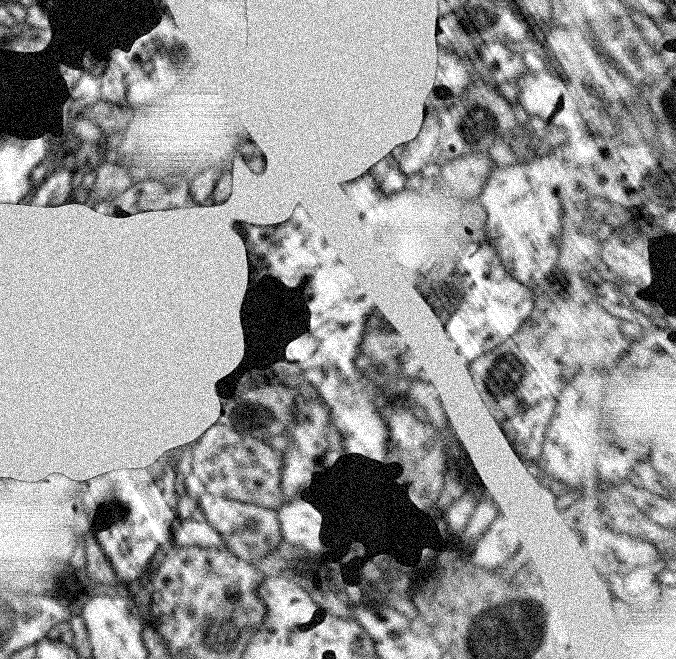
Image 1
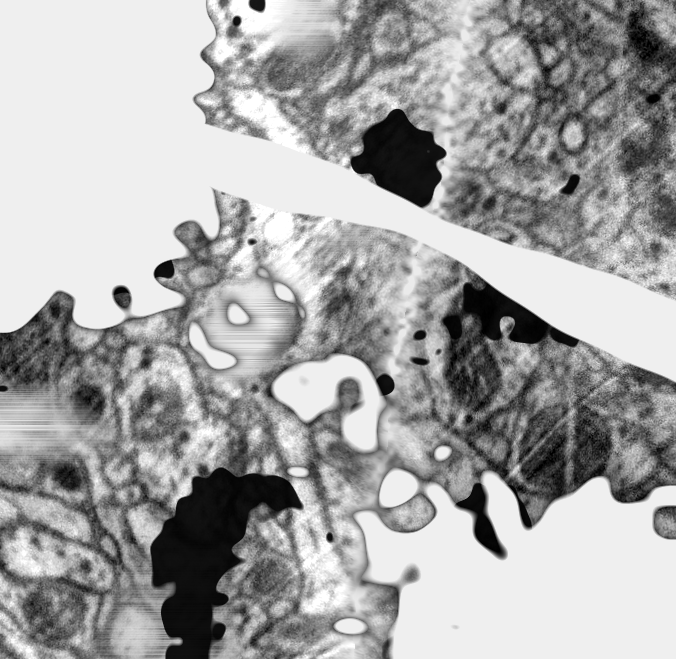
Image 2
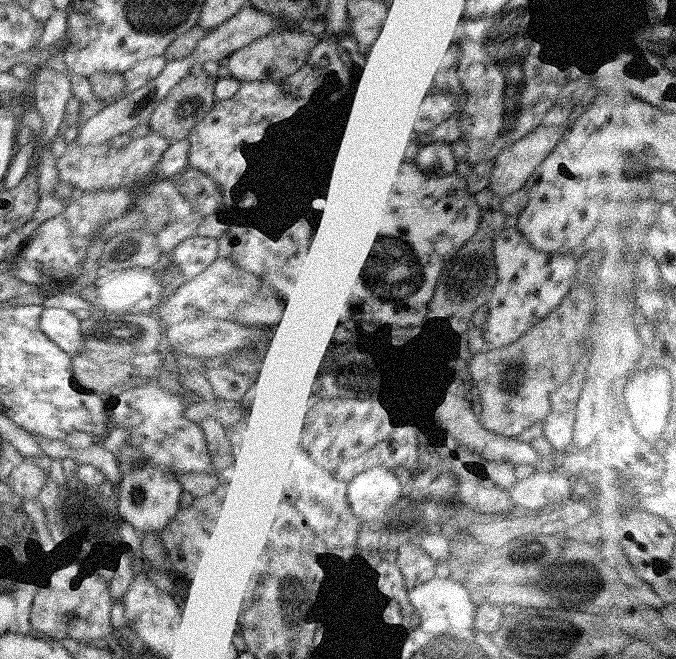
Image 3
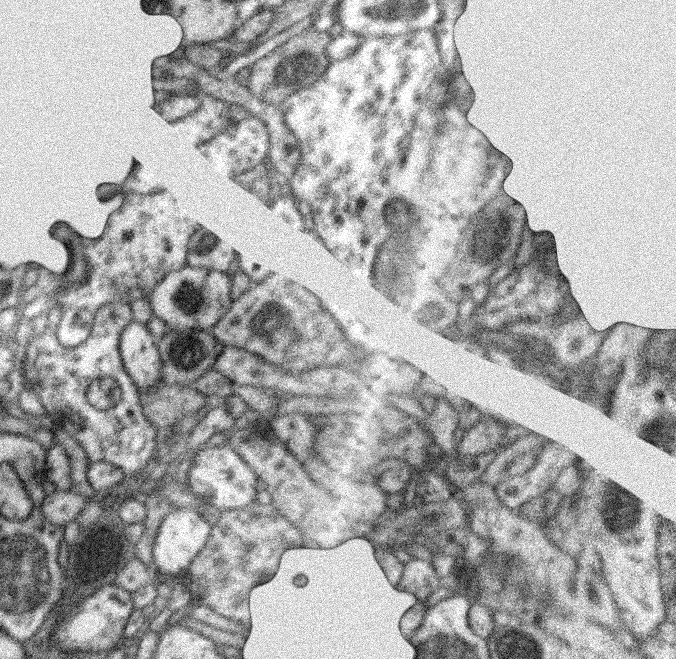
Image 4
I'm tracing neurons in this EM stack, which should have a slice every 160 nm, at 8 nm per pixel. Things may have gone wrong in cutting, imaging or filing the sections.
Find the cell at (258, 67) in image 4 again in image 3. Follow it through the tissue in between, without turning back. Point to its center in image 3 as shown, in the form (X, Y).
(187, 104)

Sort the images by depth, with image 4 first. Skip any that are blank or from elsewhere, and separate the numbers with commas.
4, 3, 1, 2

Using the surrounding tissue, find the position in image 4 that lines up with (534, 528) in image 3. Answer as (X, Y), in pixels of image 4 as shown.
(523, 535)

